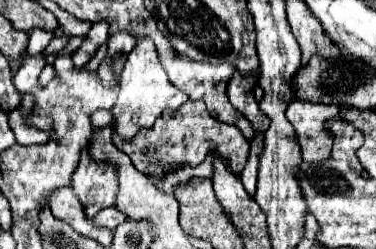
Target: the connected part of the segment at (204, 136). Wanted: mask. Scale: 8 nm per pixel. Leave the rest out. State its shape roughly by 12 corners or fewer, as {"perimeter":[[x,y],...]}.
{"perimeter":[[203,102],[165,110],[151,128],[113,144],[139,172],[163,178],[209,150],[239,176],[249,142]]}

